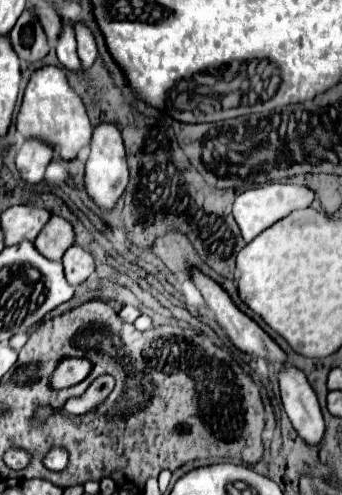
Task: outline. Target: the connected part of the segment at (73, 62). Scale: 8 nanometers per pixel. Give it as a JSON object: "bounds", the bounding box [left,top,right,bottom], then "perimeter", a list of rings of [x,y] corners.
{"bounds":[56,17,80,71],"perimeter":[[[62,17],[62,29],[60,29],[60,37],[58,37],[58,47],[56,47],[56,55],[60,59],[62,65],[66,65],[72,71],[78,71],[80,61],[76,55],[76,37],[74,37],[74,27],[68,23],[66,17]]]}

